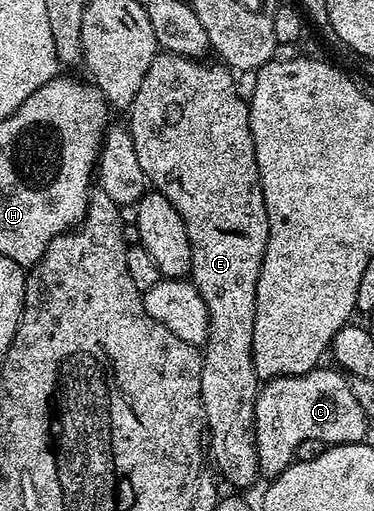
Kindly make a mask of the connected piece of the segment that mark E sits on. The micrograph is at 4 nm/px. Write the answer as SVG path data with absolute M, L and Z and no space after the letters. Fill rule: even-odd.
M157 53L146 68L142 85L127 111L127 129L132 136L138 164L142 164L145 178L155 189L178 208L186 224L192 249L190 281L196 286L209 313L208 341L203 344L202 388L200 404L204 408L207 441L212 441L212 458L216 461L219 477L244 492L260 474L256 451L254 408L258 393L258 379L252 345L254 344L254 312L256 311L256 281L268 243L268 209L254 156L254 140L250 132L248 102L236 91L233 71L212 60L197 60Z

